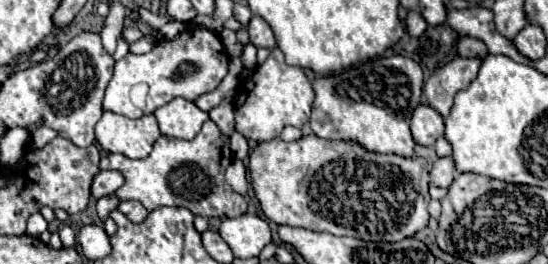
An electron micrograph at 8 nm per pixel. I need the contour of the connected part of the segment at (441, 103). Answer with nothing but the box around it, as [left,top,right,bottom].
[423,57,481,117]

